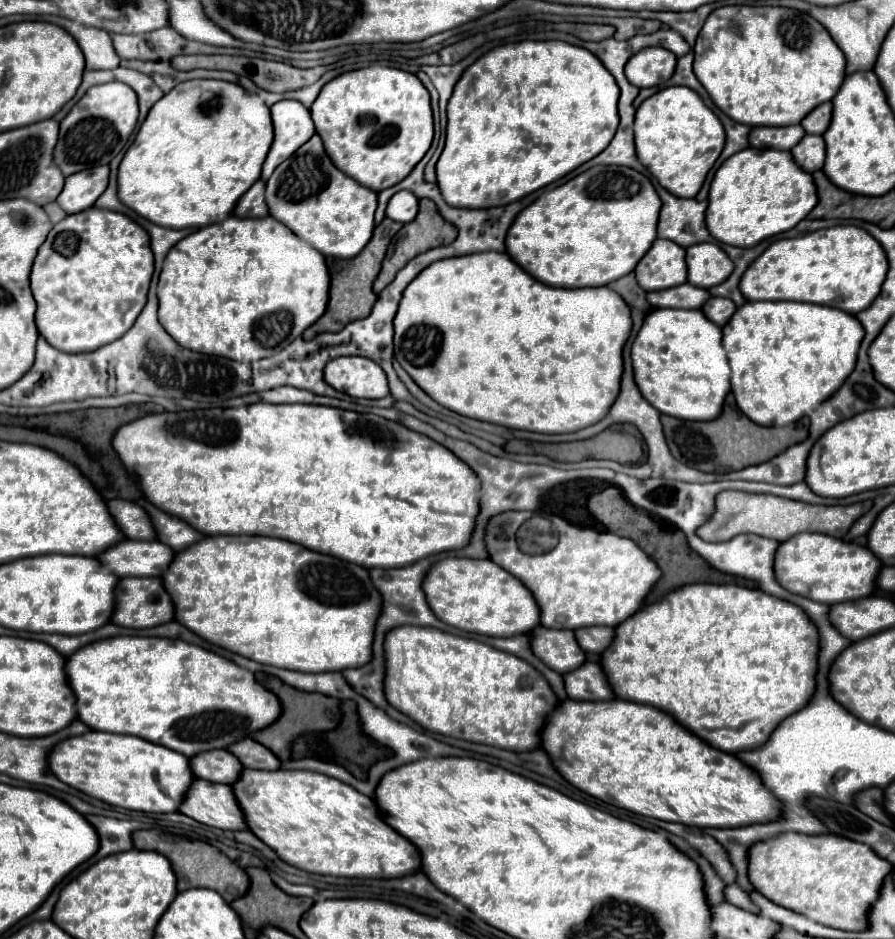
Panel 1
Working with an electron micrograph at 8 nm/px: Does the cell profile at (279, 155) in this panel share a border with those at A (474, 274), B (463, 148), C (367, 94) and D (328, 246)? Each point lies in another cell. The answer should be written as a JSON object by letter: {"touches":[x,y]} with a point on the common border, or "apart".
{"A":"apart","B":"apart","C":{"touches":[312,120]},"D":{"touches":[289,156]}}

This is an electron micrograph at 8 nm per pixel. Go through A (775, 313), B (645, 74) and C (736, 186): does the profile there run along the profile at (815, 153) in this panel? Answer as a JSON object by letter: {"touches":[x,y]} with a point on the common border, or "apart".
{"A":"apart","B":"apart","C":{"touches":[797,164]}}

